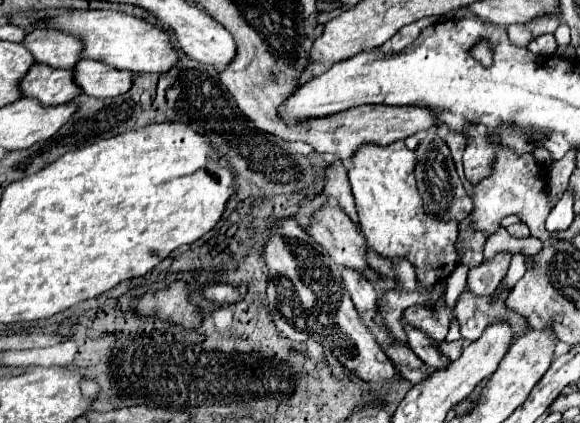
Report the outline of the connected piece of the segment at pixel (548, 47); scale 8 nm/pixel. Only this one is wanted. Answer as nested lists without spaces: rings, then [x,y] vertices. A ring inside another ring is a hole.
[[[542,34],[538,38],[534,38],[530,44],[528,44],[528,50],[532,54],[554,54],[558,48],[556,40],[552,34]]]

